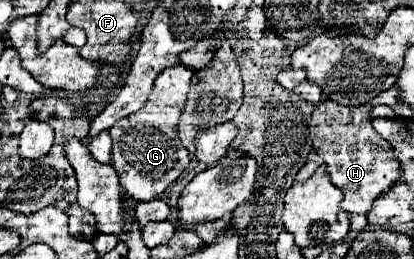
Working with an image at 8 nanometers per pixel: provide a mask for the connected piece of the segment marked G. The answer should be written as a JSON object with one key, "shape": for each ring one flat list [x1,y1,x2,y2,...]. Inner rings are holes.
{"shape":[[176,65,164,69,154,83,146,105,134,117,120,119,112,129,112,167,120,177,120,187,132,195,134,201,152,201,164,193,188,167,190,155,178,137,178,121,186,105,192,69]]}

